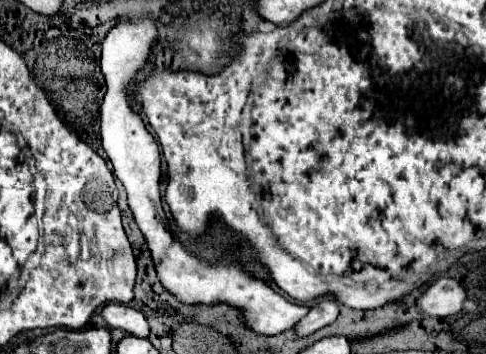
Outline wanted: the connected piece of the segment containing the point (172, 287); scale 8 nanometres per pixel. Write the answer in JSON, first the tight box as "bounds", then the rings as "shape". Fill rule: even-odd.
{"bounds":[100,17,308,335],"shape":[[[150,17],[138,21],[118,23],[102,43],[102,73],[108,83],[108,93],[100,107],[102,119],[102,147],[114,163],[114,175],[122,181],[134,221],[144,235],[146,247],[154,261],[158,281],[184,305],[220,305],[228,303],[242,311],[242,323],[260,335],[278,335],[292,329],[306,313],[308,307],[292,303],[276,293],[268,283],[250,277],[238,263],[208,265],[198,261],[178,237],[172,237],[168,219],[164,215],[160,194],[160,153],[154,137],[146,131],[142,119],[132,111],[128,83],[142,69],[156,39],[156,27]]]}

